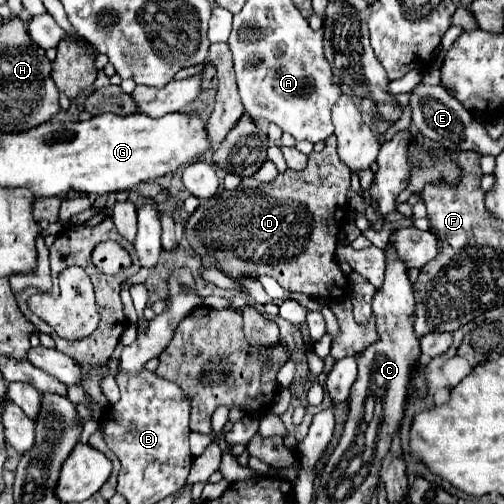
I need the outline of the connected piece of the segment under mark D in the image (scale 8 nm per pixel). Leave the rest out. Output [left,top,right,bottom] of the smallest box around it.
[185,135,351,301]

